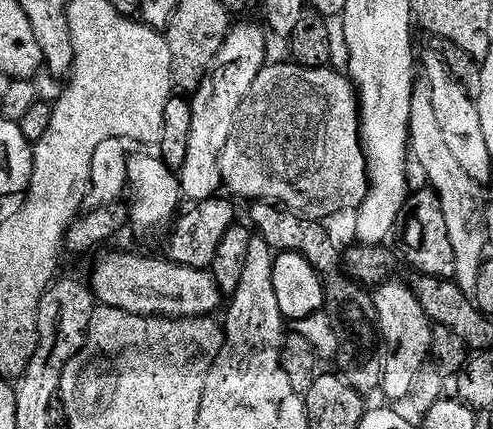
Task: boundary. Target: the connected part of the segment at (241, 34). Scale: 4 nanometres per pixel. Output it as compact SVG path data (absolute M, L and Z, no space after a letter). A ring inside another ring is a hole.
M232 24L221 51L216 55L215 62L207 73L207 78L199 84L198 91L190 98L193 123L189 135L189 151L182 169L177 173L184 202L210 201L218 194L215 192L220 192L223 176L219 157L225 151L225 143L229 143L235 116L245 95L249 95L249 87L253 87L257 75L269 61L268 34L264 26L259 25Z

